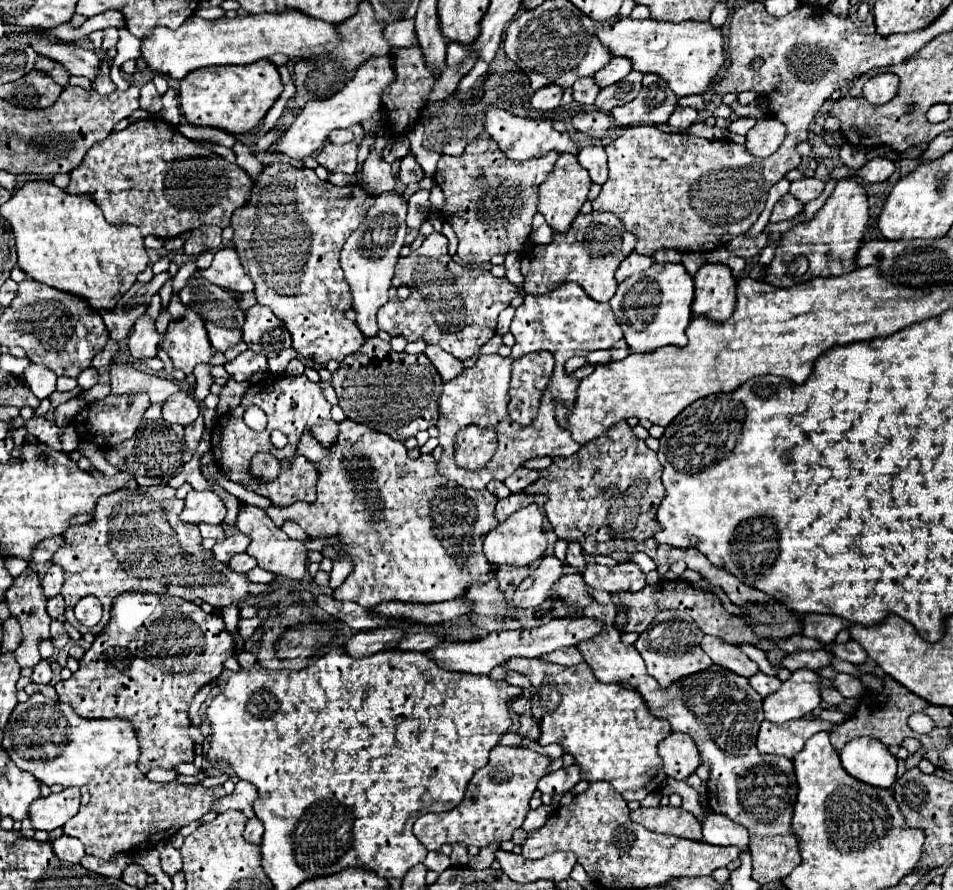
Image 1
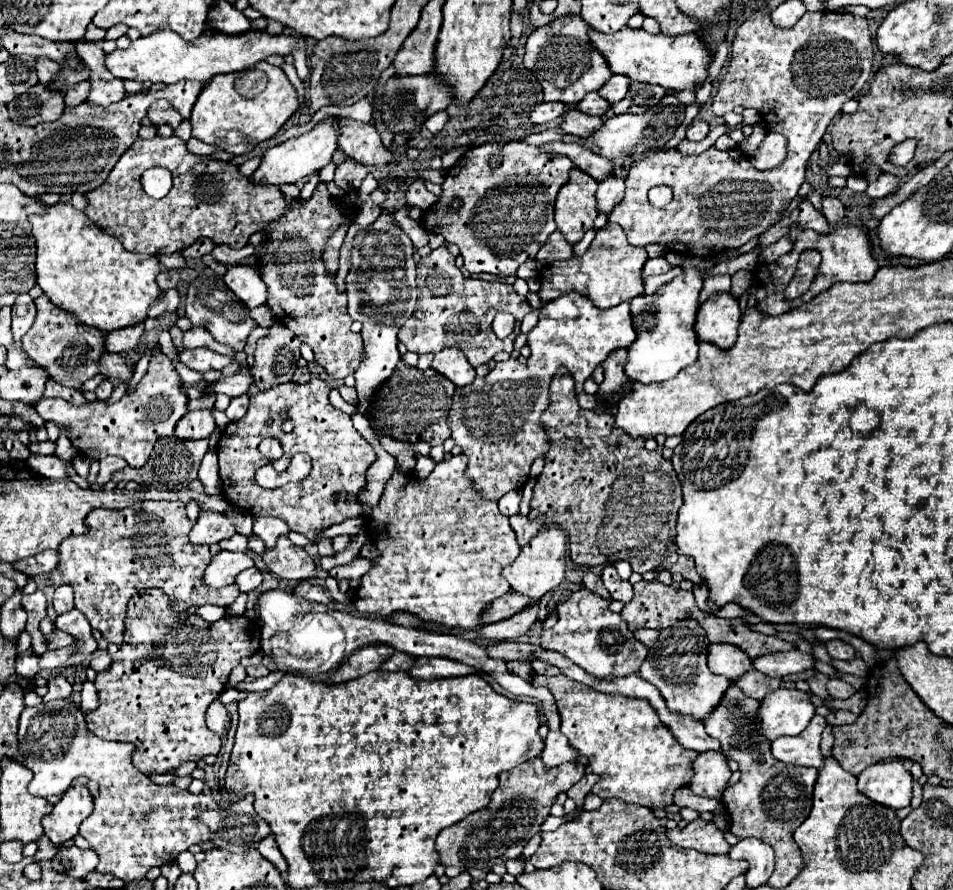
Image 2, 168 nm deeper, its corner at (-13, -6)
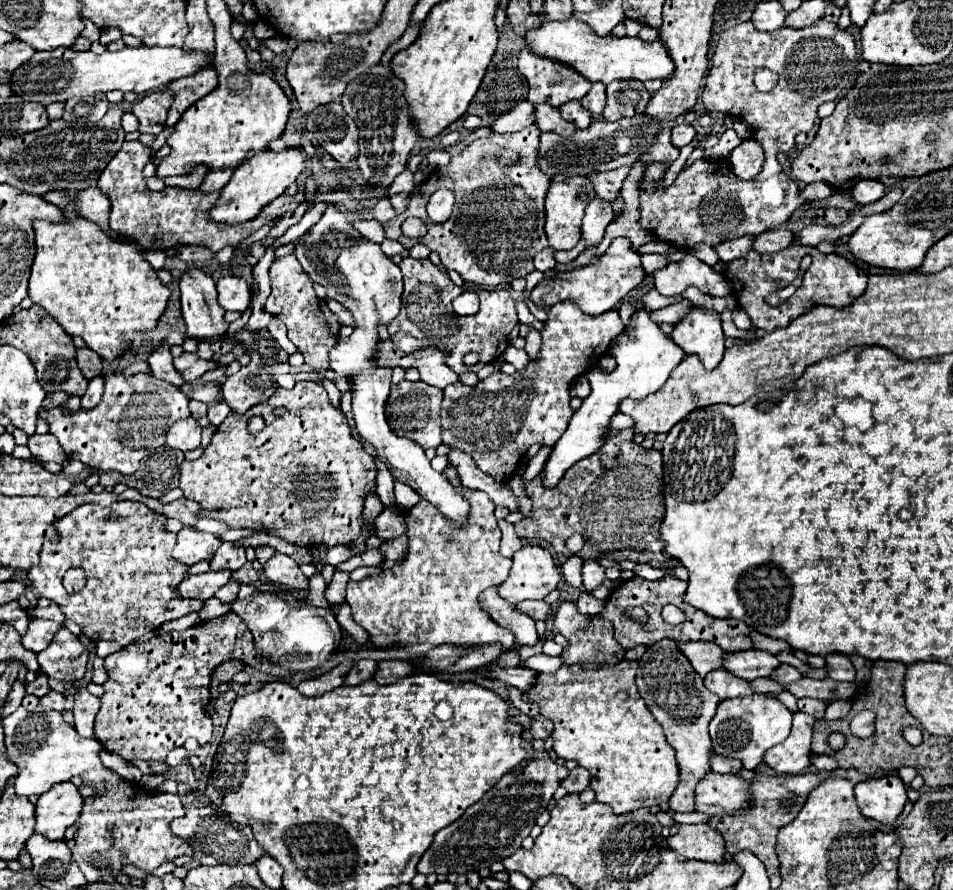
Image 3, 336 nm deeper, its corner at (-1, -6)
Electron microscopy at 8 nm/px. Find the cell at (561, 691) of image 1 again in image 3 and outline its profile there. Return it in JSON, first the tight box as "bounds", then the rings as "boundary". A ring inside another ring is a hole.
{"bounds":[523,661,679,813],"boundary":[[[621,661],[613,666],[597,668],[597,669],[583,669],[581,665],[562,665],[555,674],[537,675],[537,681],[535,685],[523,693],[523,697],[527,701],[535,701],[541,709],[541,715],[551,719],[553,725],[555,725],[555,731],[553,731],[553,751],[563,757],[563,759],[575,759],[581,767],[585,767],[587,771],[591,771],[591,783],[589,787],[595,791],[595,801],[601,801],[601,803],[607,803],[613,807],[615,813],[629,813],[629,811],[635,811],[635,809],[641,809],[641,807],[651,807],[651,805],[661,805],[661,803],[667,803],[667,799],[671,797],[671,791],[675,791],[677,783],[679,783],[679,765],[677,765],[677,759],[675,759],[675,749],[667,743],[667,739],[663,739],[663,729],[659,727],[659,723],[655,723],[655,717],[651,715],[651,711],[647,709],[643,697],[639,695],[637,687],[635,687],[635,675],[637,675],[637,661]]]}

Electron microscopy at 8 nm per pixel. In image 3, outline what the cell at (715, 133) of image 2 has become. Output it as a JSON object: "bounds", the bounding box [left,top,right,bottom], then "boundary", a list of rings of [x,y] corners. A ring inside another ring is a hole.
{"bounds":[641,127,679,165],"boundary":[[[667,127],[659,133],[657,143],[651,145],[649,151],[641,155],[641,159],[643,159],[647,165],[653,163],[653,161],[661,161],[661,163],[665,163],[665,165],[671,165],[677,157],[679,157],[679,149],[671,143],[671,129],[667,129]]]}

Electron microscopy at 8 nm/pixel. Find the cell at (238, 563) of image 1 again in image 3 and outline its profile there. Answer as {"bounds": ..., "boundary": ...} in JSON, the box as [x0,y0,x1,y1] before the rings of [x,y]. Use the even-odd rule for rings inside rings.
{"bounds":[215,579,241,601],"boundary":[[[231,579],[227,585],[223,585],[217,593],[215,593],[215,597],[217,599],[221,599],[221,601],[235,601],[235,597],[237,597],[237,591],[239,591],[239,587],[241,587],[241,583],[237,581],[237,579]]]}

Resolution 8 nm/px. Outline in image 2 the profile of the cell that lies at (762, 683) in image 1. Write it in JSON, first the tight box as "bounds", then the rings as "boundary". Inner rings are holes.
{"bounds":[735,671,781,699],"boundary":[[[747,671],[747,675],[739,677],[739,681],[735,681],[735,685],[739,685],[739,689],[753,699],[763,699],[767,693],[775,691],[777,687],[781,687],[781,679],[771,679],[759,671]]]}

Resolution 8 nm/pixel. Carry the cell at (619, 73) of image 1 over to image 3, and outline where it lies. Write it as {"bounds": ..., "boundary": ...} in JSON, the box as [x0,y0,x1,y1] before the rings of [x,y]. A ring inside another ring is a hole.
{"bounds":[581,83,607,115],"boundary":[[[593,83],[591,91],[581,99],[581,103],[583,103],[583,107],[587,107],[591,113],[599,115],[599,113],[603,111],[603,107],[605,107],[605,99],[607,99],[607,95],[605,95],[605,85],[603,85],[603,83]]]}

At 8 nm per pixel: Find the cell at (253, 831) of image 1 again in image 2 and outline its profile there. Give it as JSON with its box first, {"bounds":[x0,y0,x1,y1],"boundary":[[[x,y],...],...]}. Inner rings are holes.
{"bounds":[257,835,287,873],"boundary":[[[271,835],[265,837],[265,839],[257,845],[257,849],[259,849],[259,853],[261,853],[267,861],[271,861],[281,873],[287,871],[287,861],[283,859],[283,855],[281,855],[281,851],[279,851],[279,847],[277,847],[277,843],[275,843],[275,839],[273,839]]]}

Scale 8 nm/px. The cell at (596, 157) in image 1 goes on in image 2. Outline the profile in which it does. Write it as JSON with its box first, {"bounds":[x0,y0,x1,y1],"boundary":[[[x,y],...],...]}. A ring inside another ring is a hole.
{"bounds":[597,177,625,215],"boundary":[[[607,177],[605,181],[601,181],[597,189],[597,211],[609,215],[613,207],[623,201],[623,191],[625,191],[625,183],[619,177],[613,179]]]}

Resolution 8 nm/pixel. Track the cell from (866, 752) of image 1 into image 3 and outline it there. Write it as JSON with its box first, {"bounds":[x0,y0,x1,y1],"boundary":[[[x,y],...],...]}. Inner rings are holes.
{"bounds":[855,775,907,825],"boundary":[[[883,775],[857,783],[855,799],[865,817],[891,825],[907,801],[907,791],[897,775]]]}

